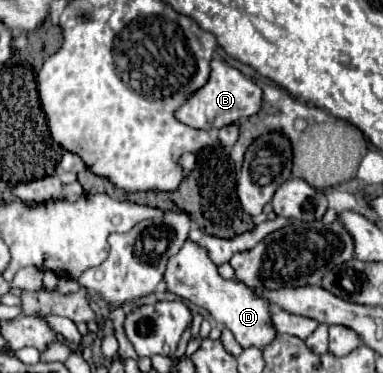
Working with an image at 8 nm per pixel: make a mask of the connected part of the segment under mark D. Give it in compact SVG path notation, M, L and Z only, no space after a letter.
M186 241L184 247L168 259L164 281L168 283L168 291L206 309L214 321L224 323L224 327L234 333L234 339L242 347L262 349L276 337L268 301L256 295L244 283L238 283L234 279L222 279L216 271L216 265L208 261L208 253L204 253L204 249L200 249L198 245L192 245L192 241Z

